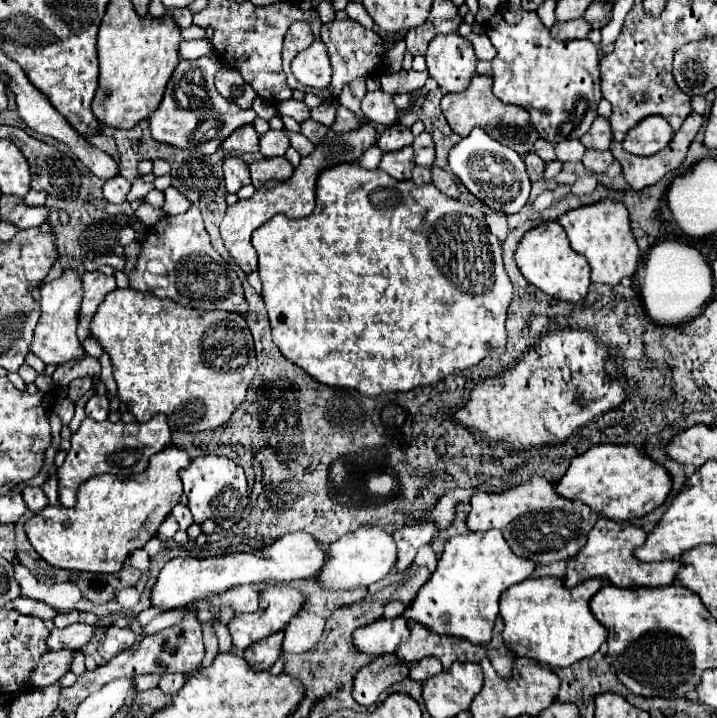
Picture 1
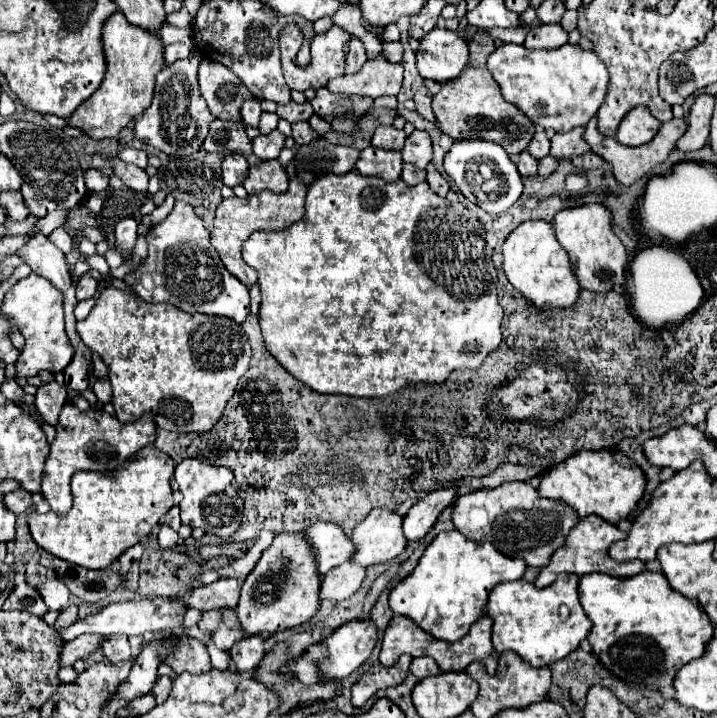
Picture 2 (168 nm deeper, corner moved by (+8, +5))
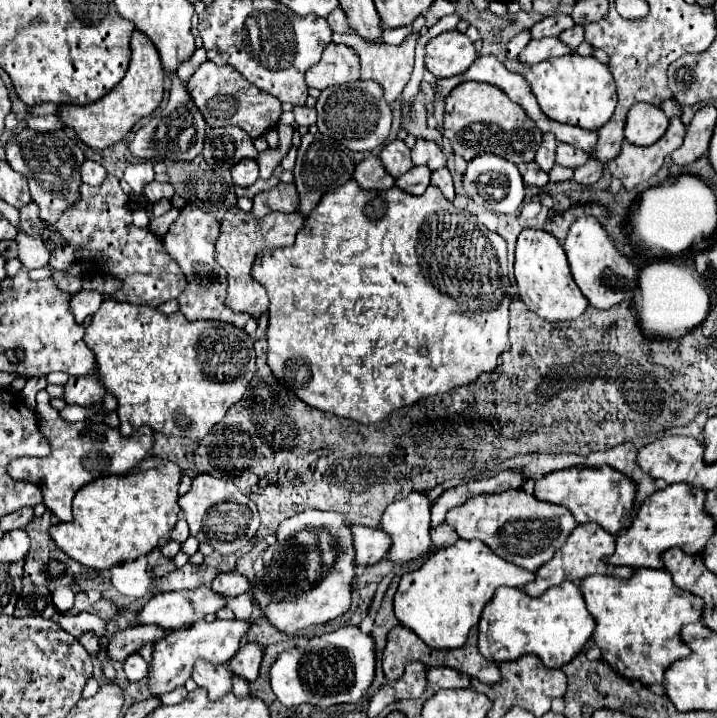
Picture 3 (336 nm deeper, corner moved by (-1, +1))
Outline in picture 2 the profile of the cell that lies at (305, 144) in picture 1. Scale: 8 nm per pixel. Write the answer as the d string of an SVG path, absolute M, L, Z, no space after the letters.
M350 171L346 175L328 173L310 185L306 215L282 233L252 233L242 247L242 259L258 273L258 287L262 293L260 329L268 353L294 379L316 393L372 399L390 395L410 383L442 383L456 369L478 369L486 355L498 349L502 341L502 307L496 293L496 269L492 263L492 247L484 239L484 229L462 203L450 203L448 199L438 197L428 183L406 187L404 181L386 183L378 177L362 177L358 171Z

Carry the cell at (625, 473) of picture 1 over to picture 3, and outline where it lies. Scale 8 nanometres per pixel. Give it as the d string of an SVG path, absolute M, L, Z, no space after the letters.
M577 465L577 467L553 471L545 475L543 479L535 481L535 497L539 501L563 505L573 513L577 523L593 521L613 535L619 535L631 525L633 521L631 511L633 511L635 495L637 495L637 485L633 483L633 479L629 479L625 473L609 465L601 465L601 467Z

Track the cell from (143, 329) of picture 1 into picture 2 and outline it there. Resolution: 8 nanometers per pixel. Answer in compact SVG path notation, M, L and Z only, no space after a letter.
M108 287L100 293L100 297L96 299L96 305L92 307L92 311L88 313L88 317L84 321L76 323L76 331L82 337L82 341L90 347L90 351L98 353L106 367L108 367L108 379L112 383L112 405L116 409L116 417L122 425L132 423L136 419L142 417L142 413L152 413L156 427L166 429L166 431L178 431L178 433L204 433L210 427L214 427L214 423L222 417L222 411L228 403L228 399L234 395L236 383L238 379L248 371L248 363L250 363L250 343L242 331L242 327L236 321L230 321L228 317L212 317L212 315L200 315L200 313L182 313L180 309L174 309L174 305L150 305L144 303L140 297L120 291L116 287Z

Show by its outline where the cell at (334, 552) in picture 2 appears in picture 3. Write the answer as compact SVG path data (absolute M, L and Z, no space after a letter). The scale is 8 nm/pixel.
M355 525L351 527L351 535L353 535L353 547L355 547L355 565L363 565L363 567L375 565L389 551L391 539L381 529Z

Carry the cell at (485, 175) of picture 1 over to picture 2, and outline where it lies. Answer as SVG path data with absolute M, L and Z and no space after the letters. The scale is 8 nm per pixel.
M456 141L450 153L446 153L444 171L448 173L448 177L456 183L456 187L468 201L472 201L474 205L478 205L490 215L504 213L522 195L522 179L518 175L516 165L510 161L508 153L494 143Z

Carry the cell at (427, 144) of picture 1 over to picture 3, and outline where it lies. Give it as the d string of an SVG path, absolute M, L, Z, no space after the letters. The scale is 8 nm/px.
M417 139L415 147L411 149L411 159L413 159L413 165L427 165L431 171L445 167L443 151L435 141L429 141L429 139Z

